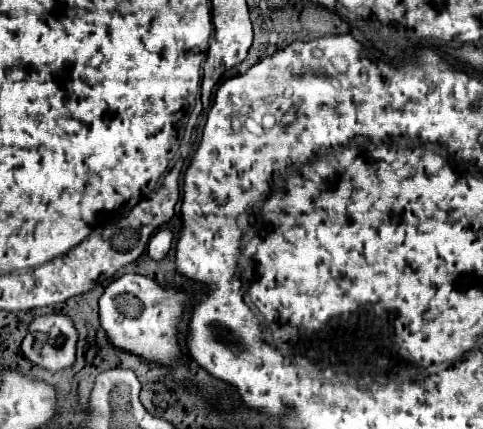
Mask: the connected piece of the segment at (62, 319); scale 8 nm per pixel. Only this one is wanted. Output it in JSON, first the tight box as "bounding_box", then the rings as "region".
{"bounding_box":[22,314,78,372],"region":[[[46,314],[30,324],[22,352],[32,364],[58,372],[74,364],[76,340],[78,332],[68,316]]]}

